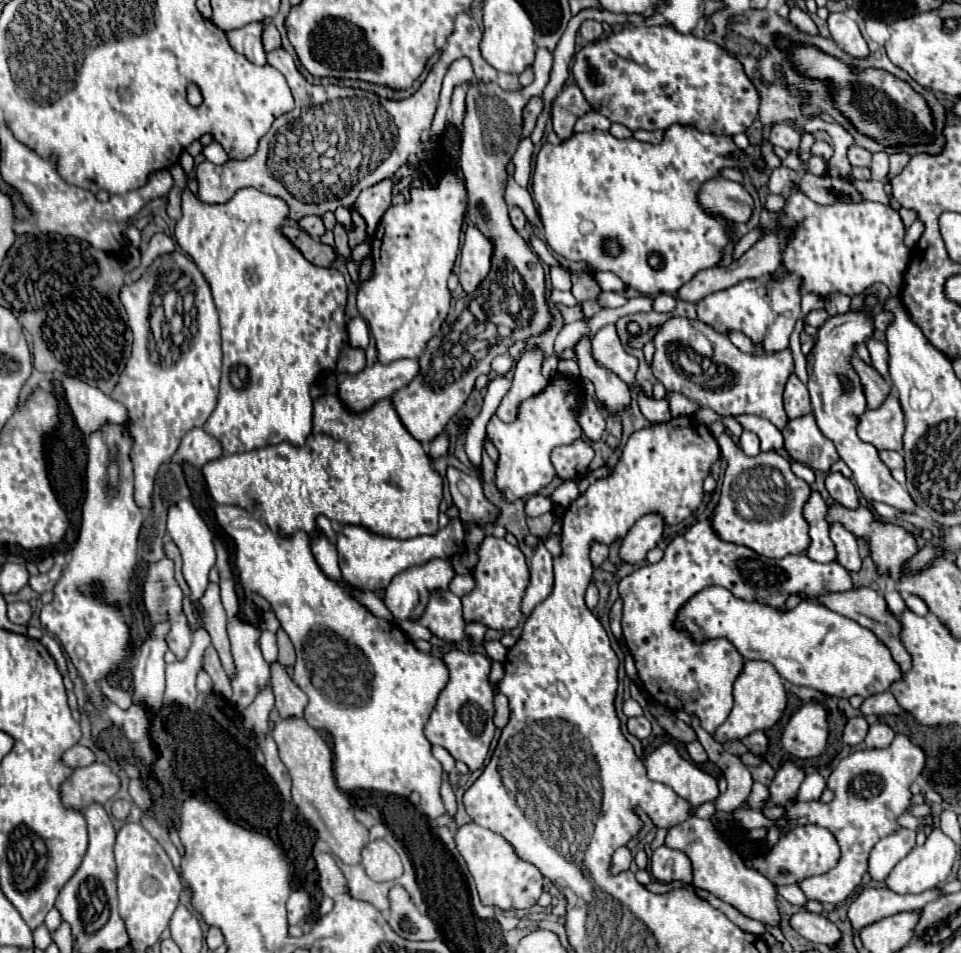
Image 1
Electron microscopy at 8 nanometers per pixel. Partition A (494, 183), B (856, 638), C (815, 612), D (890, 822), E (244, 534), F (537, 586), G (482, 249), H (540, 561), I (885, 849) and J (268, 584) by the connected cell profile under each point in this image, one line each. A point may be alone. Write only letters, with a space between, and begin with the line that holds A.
A
B C
D
E J
F H
G
I

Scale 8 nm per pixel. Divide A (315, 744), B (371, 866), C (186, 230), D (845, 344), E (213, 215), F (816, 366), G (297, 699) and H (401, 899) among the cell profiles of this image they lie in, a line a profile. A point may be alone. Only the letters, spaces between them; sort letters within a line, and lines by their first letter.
A
B
C E
D F
G
H

